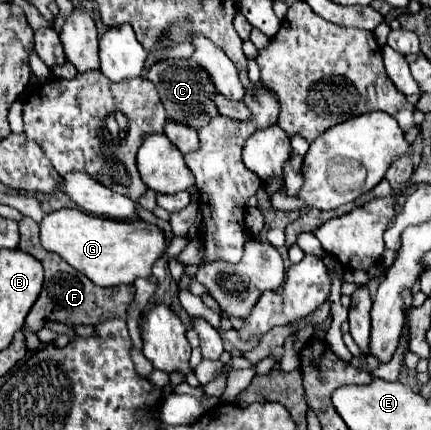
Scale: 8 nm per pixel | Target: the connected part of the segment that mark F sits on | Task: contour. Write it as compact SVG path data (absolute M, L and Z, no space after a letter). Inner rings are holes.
M24 218L20 222L20 246L18 248L32 254L34 258L38 258L44 264L44 288L42 288L36 304L32 306L32 310L24 322L24 330L36 334L38 330L44 328L46 320L62 322L66 326L78 326L78 324L98 326L110 318L126 320L126 312L128 312L130 302L134 300L136 288L132 284L128 284L128 286L120 284L114 288L100 288L92 280L88 280L86 276L76 276L76 270L72 270L58 254L42 248L40 238L38 238L38 230L40 230L38 224L30 218ZM116 312L118 312L118 316L116 316Z

